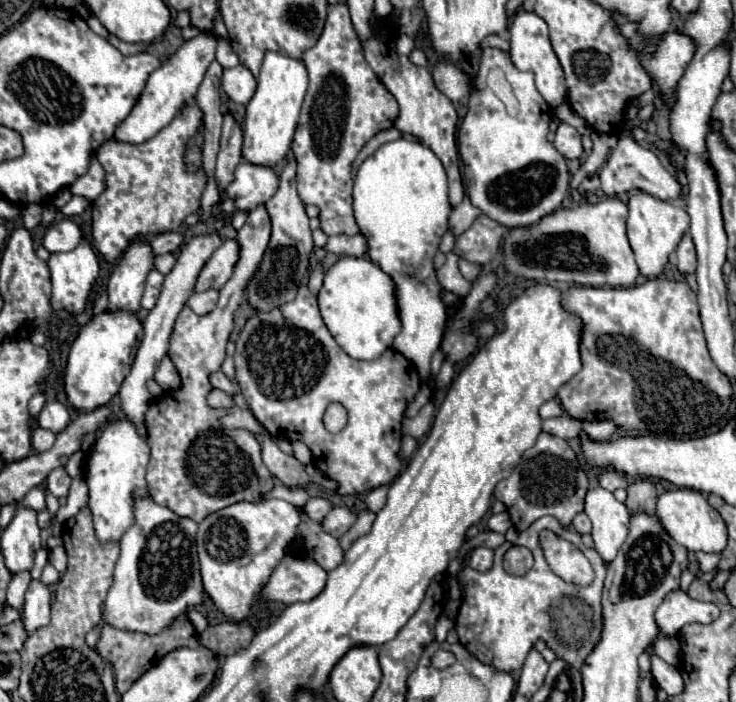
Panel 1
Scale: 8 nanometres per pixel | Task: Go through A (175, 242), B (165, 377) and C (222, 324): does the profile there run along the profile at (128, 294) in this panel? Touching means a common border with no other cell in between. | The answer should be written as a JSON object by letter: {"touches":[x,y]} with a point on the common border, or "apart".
{"A":{"touches":[150,247]},"B":"apart","C":"apart"}

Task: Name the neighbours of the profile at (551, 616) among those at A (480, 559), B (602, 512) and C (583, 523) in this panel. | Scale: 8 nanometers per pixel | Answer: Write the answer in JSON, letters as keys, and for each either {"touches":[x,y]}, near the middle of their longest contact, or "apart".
{"A":{"touches":[480,571]},"B":{"touches":[600,556]},"C":{"touches":[576,531]}}

